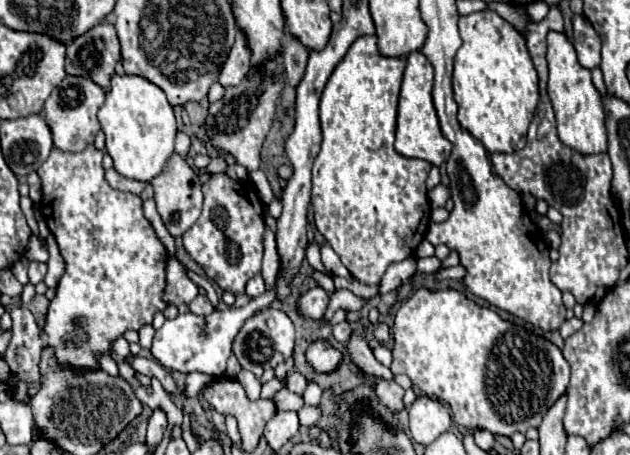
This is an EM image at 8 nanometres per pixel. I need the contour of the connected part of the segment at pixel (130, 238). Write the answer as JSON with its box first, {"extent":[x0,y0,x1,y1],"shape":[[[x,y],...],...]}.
{"extent":[38,145,168,369],"shape":[[[88,145],[84,151],[80,153],[62,153],[62,149],[54,147],[50,157],[40,165],[38,169],[38,177],[42,181],[42,193],[44,193],[44,199],[40,201],[40,211],[42,211],[42,217],[48,225],[48,229],[52,231],[56,243],[58,243],[58,249],[60,249],[60,255],[66,263],[66,269],[64,269],[64,275],[60,277],[58,281],[58,287],[56,287],[56,297],[50,301],[50,307],[48,307],[48,313],[46,313],[46,323],[42,327],[42,337],[46,341],[46,345],[50,345],[54,349],[54,355],[58,357],[58,363],[60,365],[74,365],[74,369],[100,369],[100,361],[98,361],[98,355],[110,355],[112,353],[112,343],[122,337],[128,329],[142,329],[144,325],[152,325],[152,319],[156,315],[156,311],[164,311],[168,307],[168,301],[164,301],[164,291],[166,291],[166,261],[168,261],[168,251],[166,247],[162,245],[162,241],[156,237],[150,221],[144,217],[144,209],[142,209],[142,199],[138,195],[132,195],[132,193],[124,193],[124,191],[118,191],[118,189],[112,189],[104,177],[104,167],[102,167],[102,157],[104,157],[104,151],[96,149],[94,145]]]}

